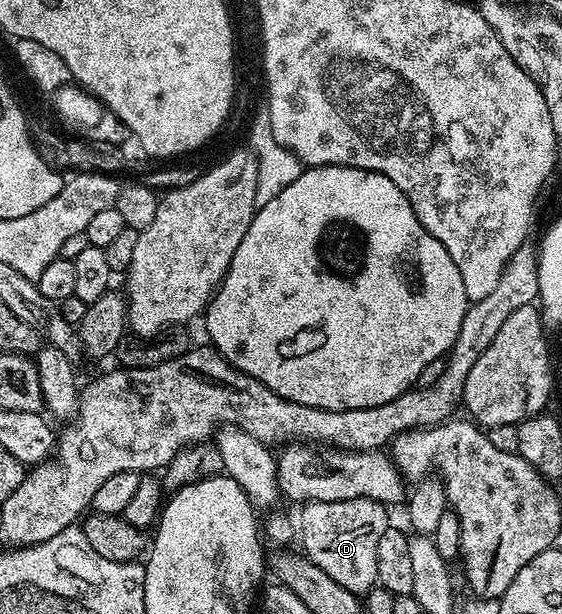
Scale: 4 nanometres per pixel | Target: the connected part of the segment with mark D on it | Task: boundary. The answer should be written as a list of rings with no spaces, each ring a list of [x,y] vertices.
[[[369,498],[305,502],[299,510],[298,542],[300,538],[304,557],[318,564],[334,584],[342,584],[352,594],[363,596],[373,589],[378,576],[378,540],[390,525],[385,503]]]

